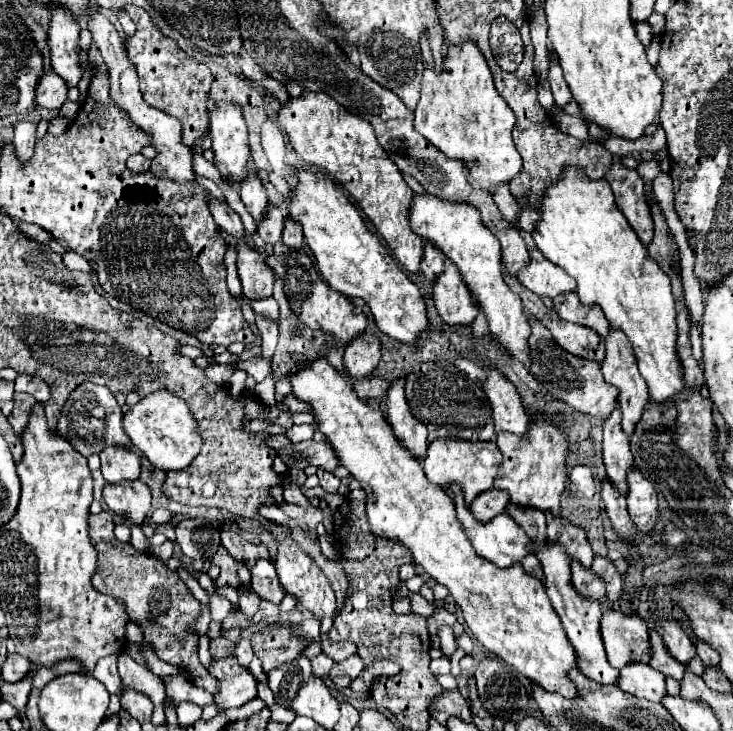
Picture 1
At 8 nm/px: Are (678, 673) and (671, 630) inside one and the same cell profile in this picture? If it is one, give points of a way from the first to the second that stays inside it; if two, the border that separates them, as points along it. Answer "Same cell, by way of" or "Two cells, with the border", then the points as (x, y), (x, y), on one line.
Two cells, with the border (658, 628), (663, 645), (666, 647), (667, 655), (670, 655), (675, 661), (686, 666)

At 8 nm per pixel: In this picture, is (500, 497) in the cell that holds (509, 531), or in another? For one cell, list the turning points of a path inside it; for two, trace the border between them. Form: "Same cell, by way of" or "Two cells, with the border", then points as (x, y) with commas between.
Two cells, with the border (470, 507), (471, 515), (474, 515), (474, 518), (478, 520), (479, 523), (489, 523), (490, 520), (493, 520), (496, 516), (502, 515), (505, 511)

